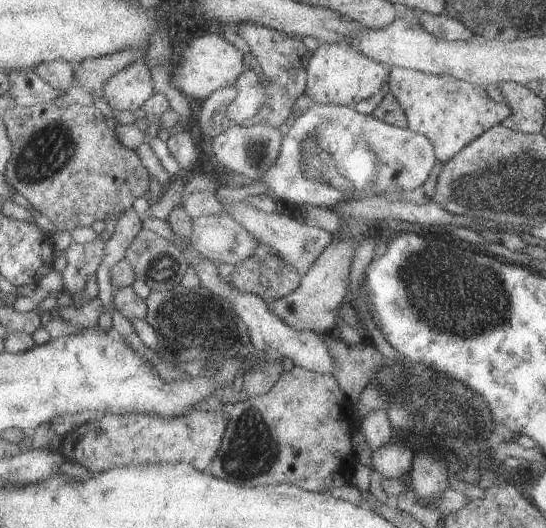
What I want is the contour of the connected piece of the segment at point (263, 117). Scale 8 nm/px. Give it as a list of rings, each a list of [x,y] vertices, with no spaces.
[[[242,22],[234,28],[238,35],[248,42],[251,54],[259,62],[263,71],[263,84],[268,89],[269,97],[258,115],[245,121],[244,125],[266,124],[278,128],[286,118],[291,117],[291,109],[295,101],[307,91],[307,69],[314,51],[308,51],[302,39],[296,35],[287,34],[265,25]]]

